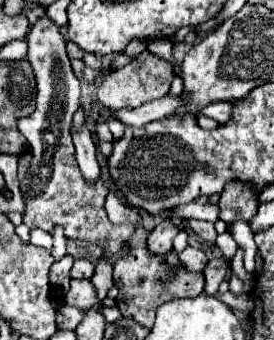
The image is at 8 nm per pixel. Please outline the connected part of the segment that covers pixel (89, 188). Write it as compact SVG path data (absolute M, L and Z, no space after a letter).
M47 16L41 18L27 34L29 54L27 60L33 66L37 80L37 108L31 116L19 118L17 128L27 138L29 152L33 156L27 176L21 180L21 192L25 198L23 222L29 228L41 228L53 232L55 226L61 226L65 238L85 240L103 248L109 256L115 256L125 248L129 238L135 232L135 224L113 224L107 218L103 208L107 186L99 178L95 184L83 180L83 174L75 160L75 148L71 142L69 126L75 110L79 108L79 80L75 78L69 56L65 50L65 38L59 32L59 26L53 24Z

